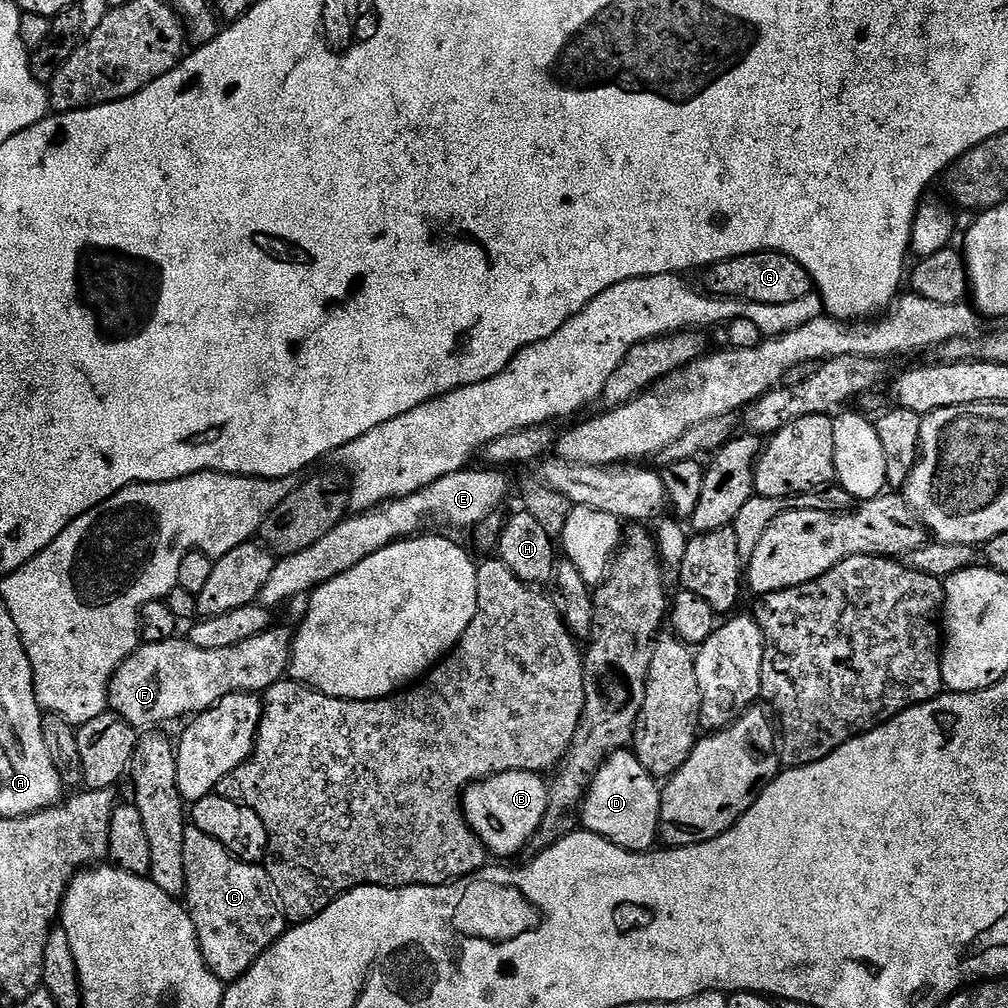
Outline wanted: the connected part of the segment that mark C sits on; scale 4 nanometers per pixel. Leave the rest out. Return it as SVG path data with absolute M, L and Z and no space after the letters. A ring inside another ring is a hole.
M185 827L186 888L183 899L198 934L206 966L225 982L235 982L286 931L284 910L272 890L267 867L235 860L214 838L202 830Z

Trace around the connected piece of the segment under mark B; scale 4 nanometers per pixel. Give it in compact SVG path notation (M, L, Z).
M510 770L497 776L491 776L485 780L479 780L464 790L462 807L466 822L472 828L472 833L481 840L485 849L496 856L516 856L527 849L530 838L538 830L542 822L542 814L546 814L548 805L548 784L545 777L539 772L524 772L522 770Z

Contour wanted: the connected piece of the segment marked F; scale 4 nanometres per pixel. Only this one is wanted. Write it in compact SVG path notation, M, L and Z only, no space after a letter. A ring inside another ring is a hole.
M273 626L268 631L258 634L254 638L246 638L246 642L238 642L238 646L226 646L226 650L198 650L188 641L187 638L177 638L175 640L167 640L161 644L146 644L141 643L139 647L132 651L130 658L126 658L126 662L116 664L116 672L112 675L112 681L108 687L108 703L107 707L115 712L128 723L131 728L137 730L152 730L157 726L156 724L164 724L167 720L180 720L185 718L195 717L197 714L212 708L222 698L226 698L235 692L251 692L253 694L263 694L267 692L270 686L274 686L279 680L285 679L286 673L289 671L292 662L292 642L294 636L291 631L287 632L284 628Z

